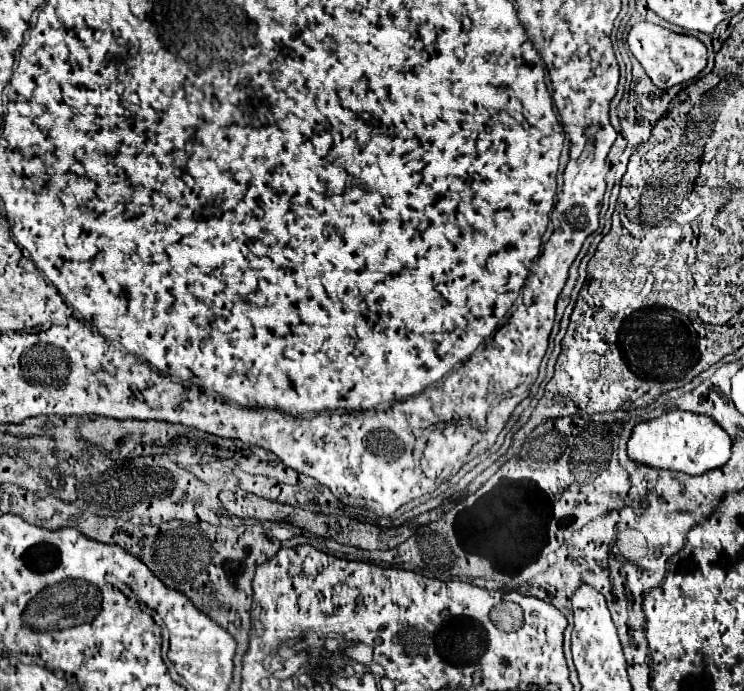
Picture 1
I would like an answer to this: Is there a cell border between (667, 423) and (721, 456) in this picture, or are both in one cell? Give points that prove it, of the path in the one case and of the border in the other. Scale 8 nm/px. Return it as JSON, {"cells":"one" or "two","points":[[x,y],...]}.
{"cells":"one","points":[[710,437]]}

